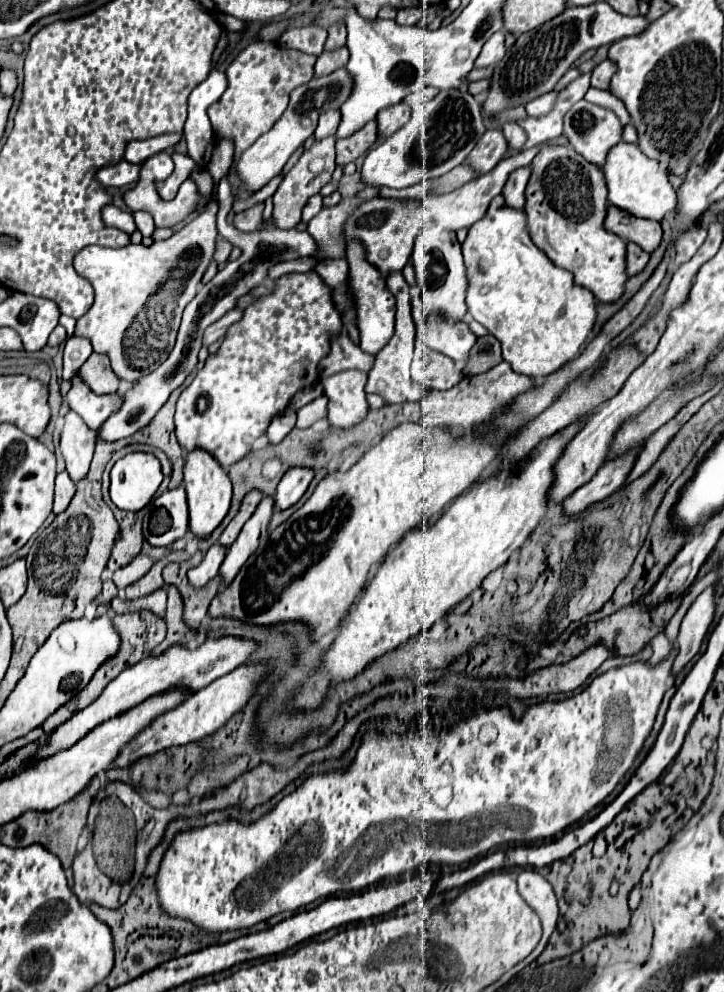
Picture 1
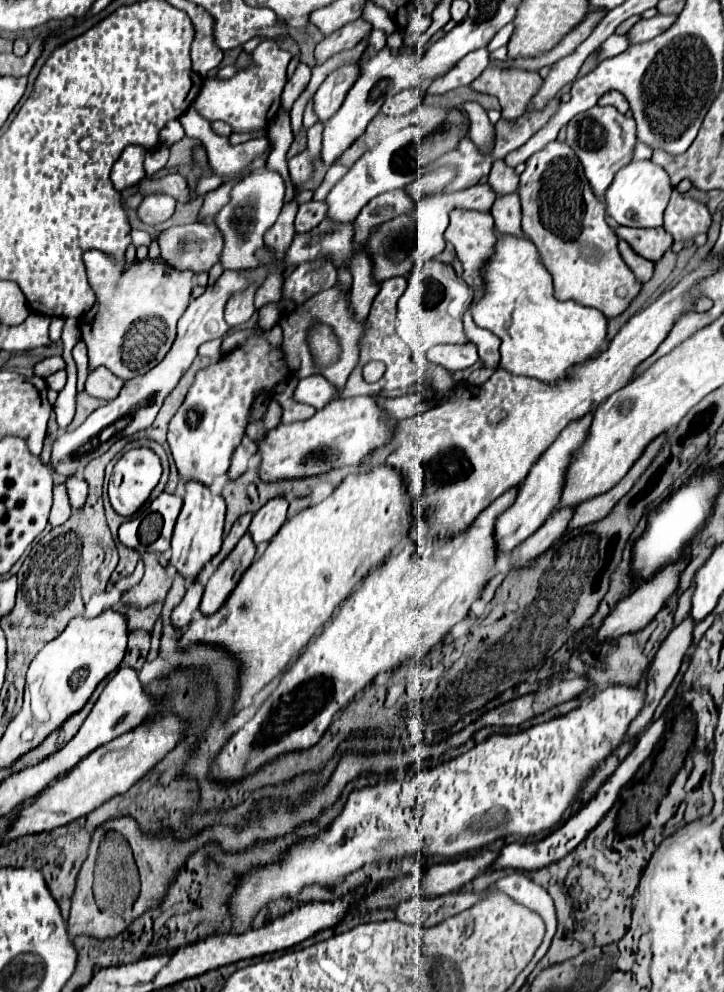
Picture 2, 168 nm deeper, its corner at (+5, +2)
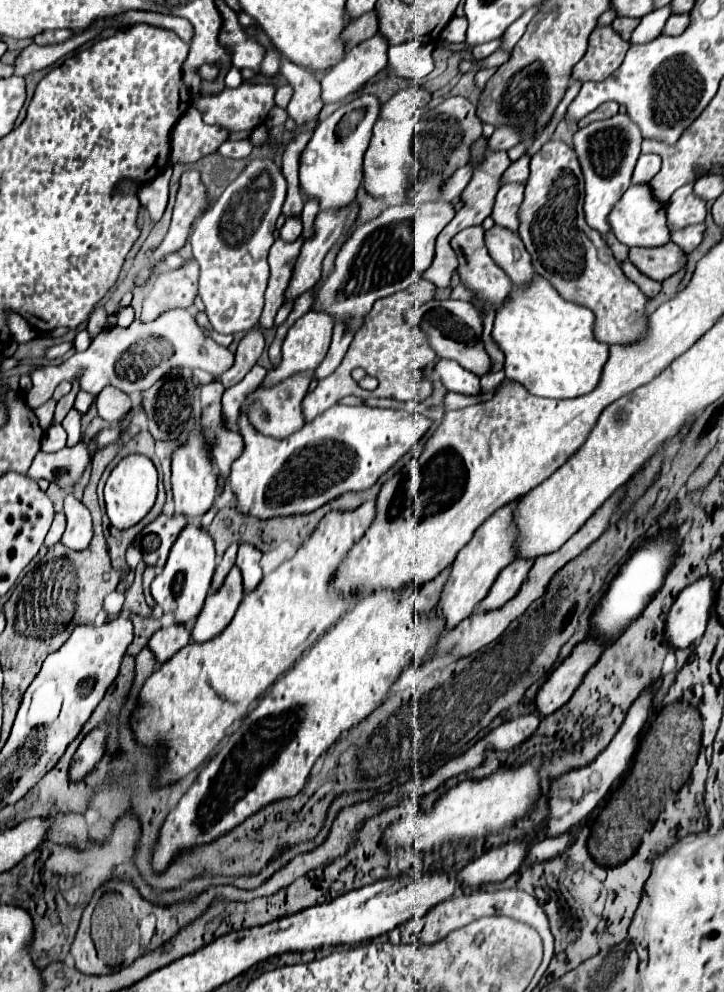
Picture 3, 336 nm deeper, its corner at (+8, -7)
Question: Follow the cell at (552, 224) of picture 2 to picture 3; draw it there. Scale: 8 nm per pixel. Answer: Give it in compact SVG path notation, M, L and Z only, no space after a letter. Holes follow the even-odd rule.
M547 141L533 157L531 157L531 173L525 183L525 199L519 207L519 237L533 259L533 269L541 277L549 279L557 293L571 303L585 305L595 315L595 337L607 345L615 343L633 343L645 331L647 319L643 317L643 309L647 297L639 291L639 287L625 277L619 263L615 261L611 247L601 237L599 231L591 229L585 221L583 213L583 173L577 161L575 151L563 141Z

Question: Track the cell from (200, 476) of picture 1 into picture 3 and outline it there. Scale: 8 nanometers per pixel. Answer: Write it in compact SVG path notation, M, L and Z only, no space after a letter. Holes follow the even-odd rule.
M187 523L185 529L179 533L175 545L171 547L163 573L157 575L155 581L151 583L151 593L153 593L155 601L163 607L163 611L175 611L177 623L189 623L199 615L199 611L203 607L203 601L209 593L213 571L215 571L213 537L209 535L209 531L205 527Z

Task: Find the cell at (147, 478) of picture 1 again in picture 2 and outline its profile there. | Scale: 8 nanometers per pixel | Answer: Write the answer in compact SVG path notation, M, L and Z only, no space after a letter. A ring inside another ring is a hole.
M134 448L128 450L114 466L108 496L112 508L130 518L156 488L162 474L160 458L150 448Z

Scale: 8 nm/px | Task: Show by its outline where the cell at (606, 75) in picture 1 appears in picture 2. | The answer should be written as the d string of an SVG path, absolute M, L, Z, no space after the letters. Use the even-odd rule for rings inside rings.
M608 92L608 94L604 94L600 100L598 100L598 104L602 104L602 106L614 106L616 110L620 110L622 114L626 114L628 112L628 102L626 102L626 98L620 94L620 92Z

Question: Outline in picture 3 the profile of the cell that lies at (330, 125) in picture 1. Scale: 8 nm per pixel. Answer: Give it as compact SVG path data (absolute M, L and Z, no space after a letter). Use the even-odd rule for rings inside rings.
M379 35L349 49L345 57L321 79L321 99L325 105L345 101L361 89L373 75L387 67L387 41Z

